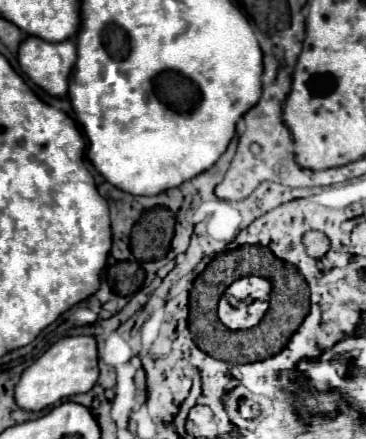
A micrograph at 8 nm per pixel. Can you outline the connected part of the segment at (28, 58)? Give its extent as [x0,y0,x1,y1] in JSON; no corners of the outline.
[18,36,76,98]

